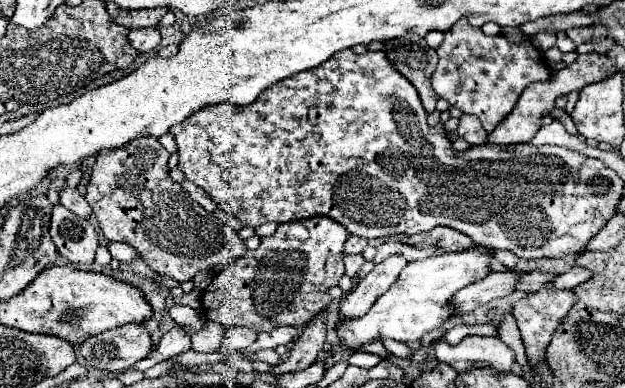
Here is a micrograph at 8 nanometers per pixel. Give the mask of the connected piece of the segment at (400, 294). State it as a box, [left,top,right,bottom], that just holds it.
[334,247,490,351]

